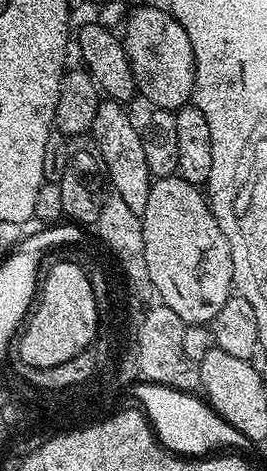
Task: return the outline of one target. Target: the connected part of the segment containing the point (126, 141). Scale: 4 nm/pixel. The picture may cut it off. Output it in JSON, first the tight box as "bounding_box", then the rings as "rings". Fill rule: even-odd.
{"bounding_box":[92,99,152,214],"rings":[[[103,99],[96,110],[92,129],[93,147],[104,158],[104,166],[110,175],[110,186],[113,195],[119,196],[132,209],[132,214],[144,214],[144,206],[148,206],[148,190],[152,183],[152,175],[144,158],[143,143],[139,125],[125,112],[119,101]]]}

